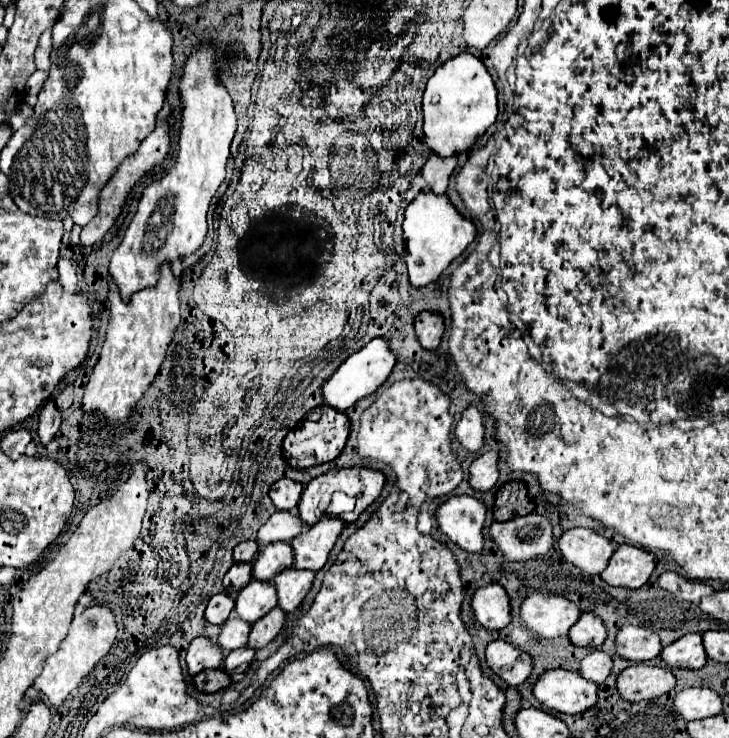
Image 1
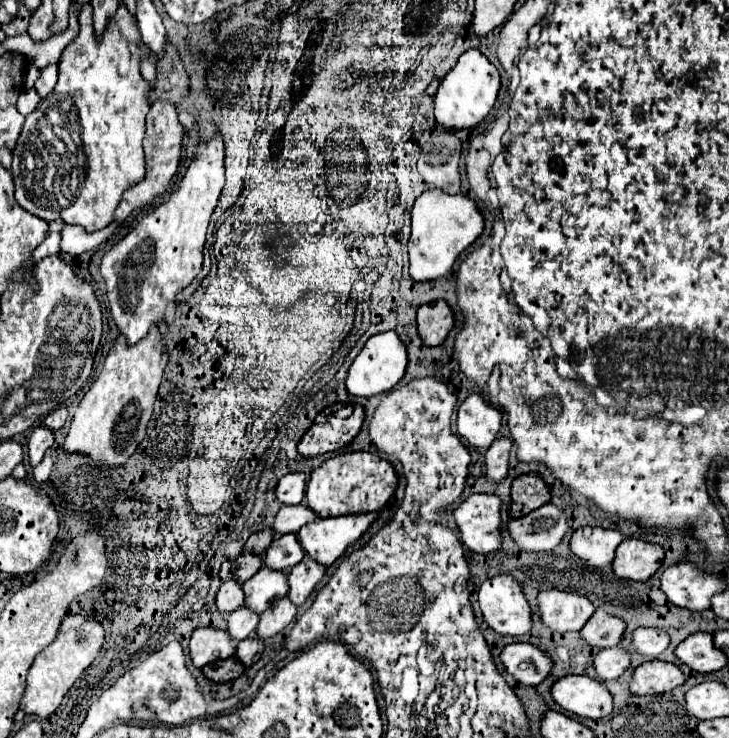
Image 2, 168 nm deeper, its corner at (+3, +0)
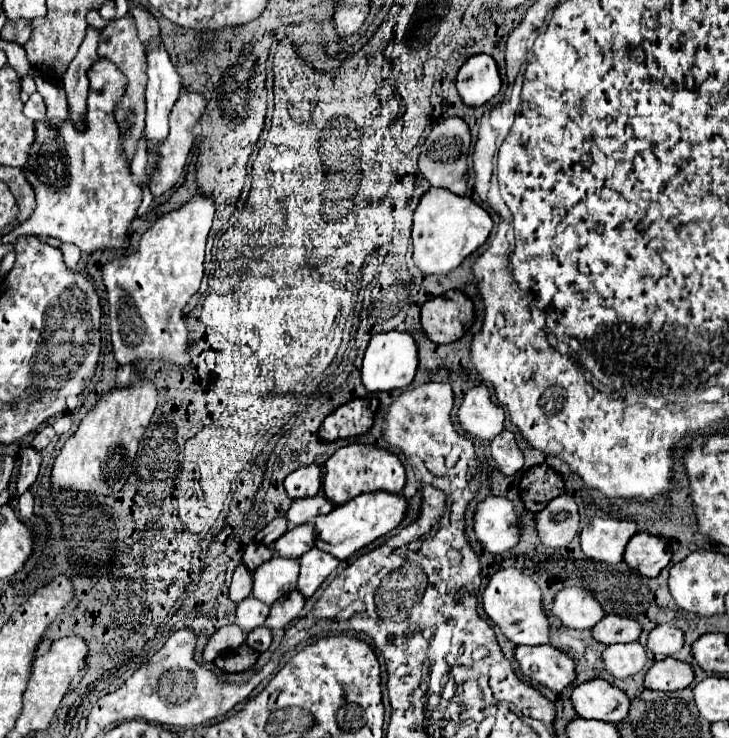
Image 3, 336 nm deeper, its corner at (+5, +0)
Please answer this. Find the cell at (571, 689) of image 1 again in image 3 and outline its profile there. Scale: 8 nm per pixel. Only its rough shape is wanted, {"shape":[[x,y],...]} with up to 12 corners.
{"shape":[[605,679],[577,685],[571,701],[579,717],[621,721],[627,695]]}

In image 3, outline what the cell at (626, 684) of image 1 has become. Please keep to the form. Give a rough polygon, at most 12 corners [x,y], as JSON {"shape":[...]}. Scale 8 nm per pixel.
{"shape":[[673,657],[657,661],[645,685],[677,691],[693,683],[693,669]]}

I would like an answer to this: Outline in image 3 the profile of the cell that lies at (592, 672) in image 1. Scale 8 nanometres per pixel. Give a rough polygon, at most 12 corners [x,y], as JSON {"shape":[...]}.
{"shape":[[639,643],[609,645],[603,665],[615,679],[643,669],[647,651]]}

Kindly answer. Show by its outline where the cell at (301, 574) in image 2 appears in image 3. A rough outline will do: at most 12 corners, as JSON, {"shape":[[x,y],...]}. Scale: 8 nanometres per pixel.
{"shape":[[319,549],[301,557],[297,591],[307,599],[337,567]]}

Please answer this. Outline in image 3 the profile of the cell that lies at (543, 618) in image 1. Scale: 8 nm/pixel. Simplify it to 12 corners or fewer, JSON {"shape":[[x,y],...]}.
{"shape":[[579,587],[561,589],[551,613],[577,631],[605,613]]}

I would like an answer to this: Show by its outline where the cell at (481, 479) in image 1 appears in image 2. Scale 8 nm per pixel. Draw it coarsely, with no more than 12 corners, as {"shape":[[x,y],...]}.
{"shape":[[499,435],[487,449],[487,479],[509,475],[513,441]]}

